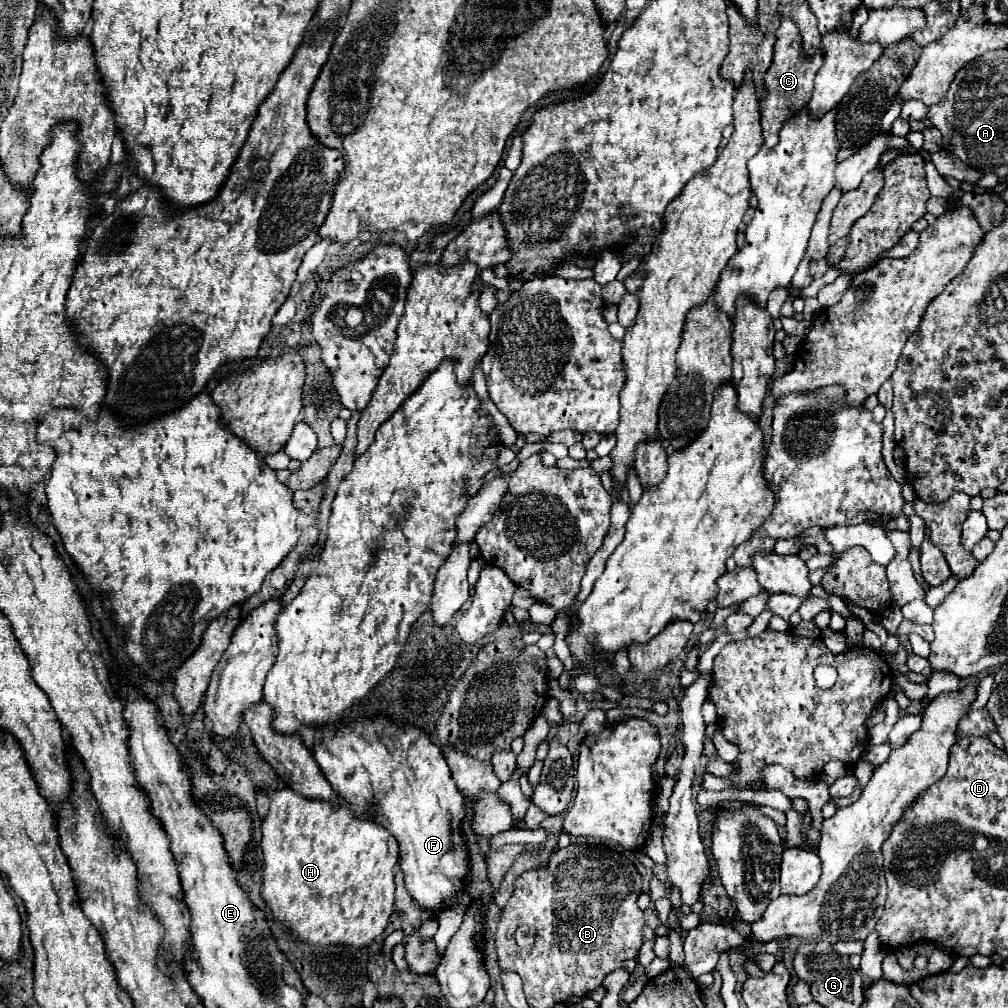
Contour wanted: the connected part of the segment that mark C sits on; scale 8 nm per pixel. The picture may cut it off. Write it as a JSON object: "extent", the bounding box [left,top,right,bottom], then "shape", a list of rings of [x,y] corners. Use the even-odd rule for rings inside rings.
{"extent":[760,18,824,148],"shape":[[[782,18],[780,26],[776,30],[774,58],[764,76],[766,86],[764,86],[764,96],[760,102],[766,148],[774,148],[774,144],[778,144],[778,132],[780,132],[782,124],[786,122],[786,118],[792,116],[792,112],[800,110],[810,100],[812,90],[814,90],[814,76],[824,62],[822,50],[816,50],[816,56],[812,56],[812,60],[804,60],[804,52],[800,52],[800,40],[802,40],[802,36],[800,36],[796,24],[792,24],[792,20],[788,20],[788,18]]]}

